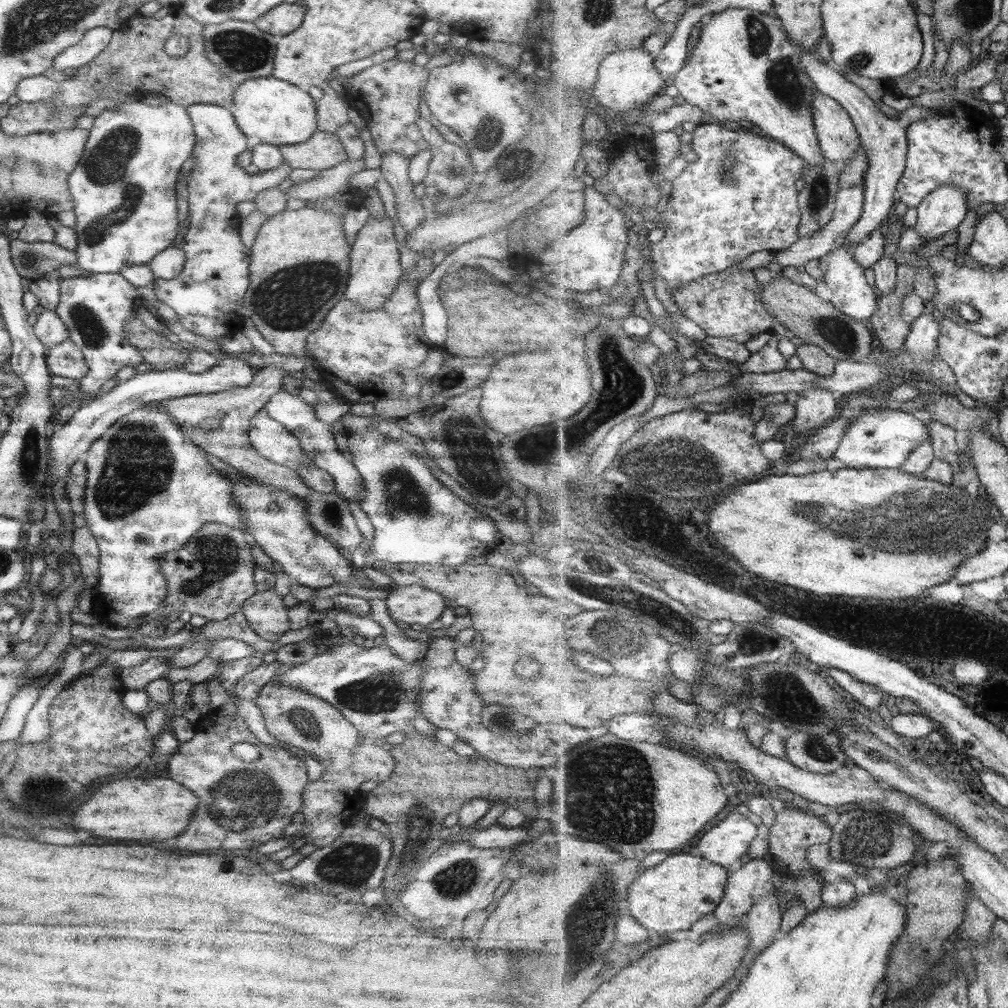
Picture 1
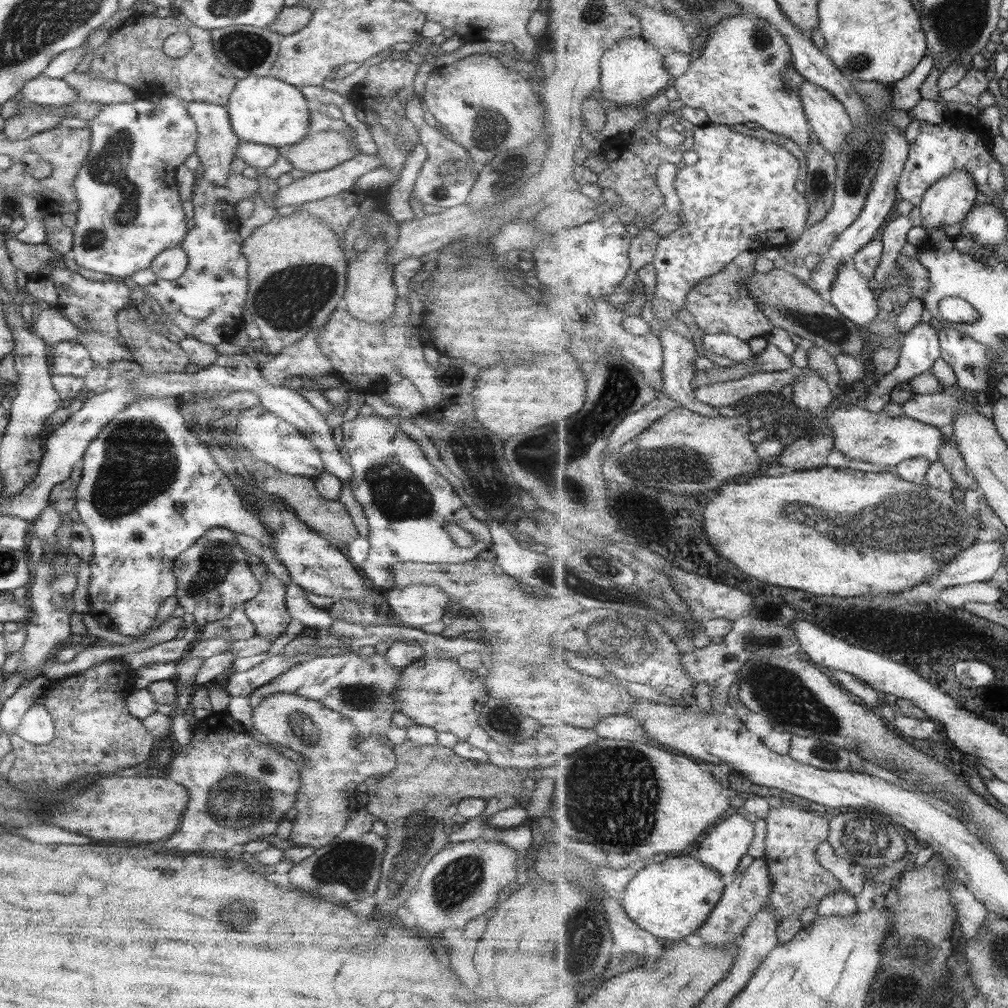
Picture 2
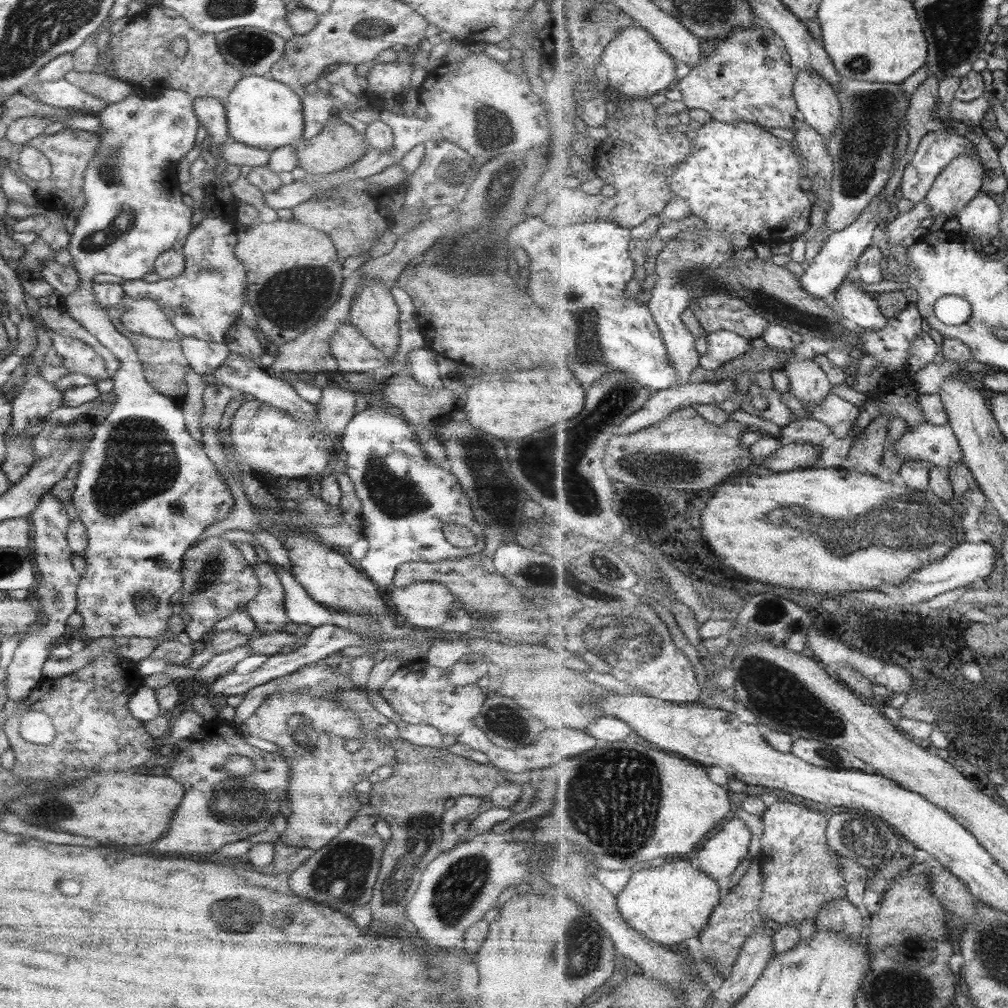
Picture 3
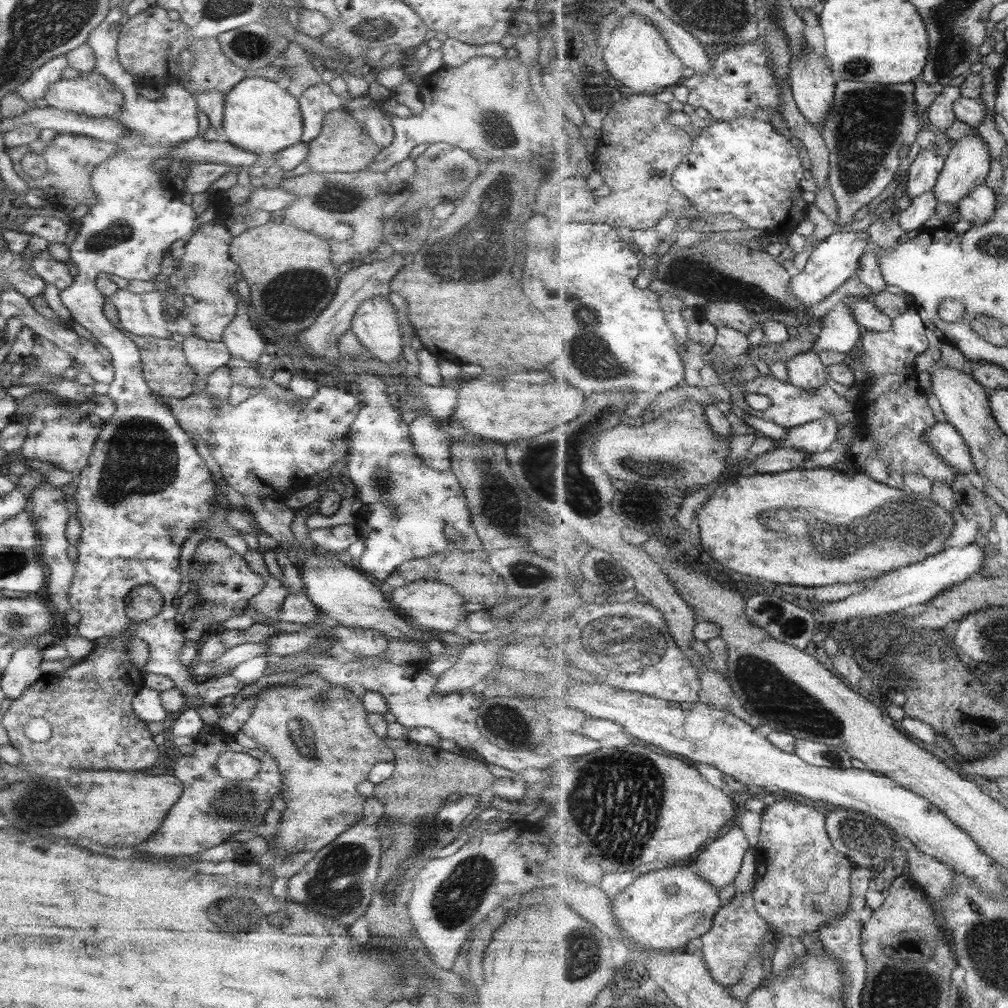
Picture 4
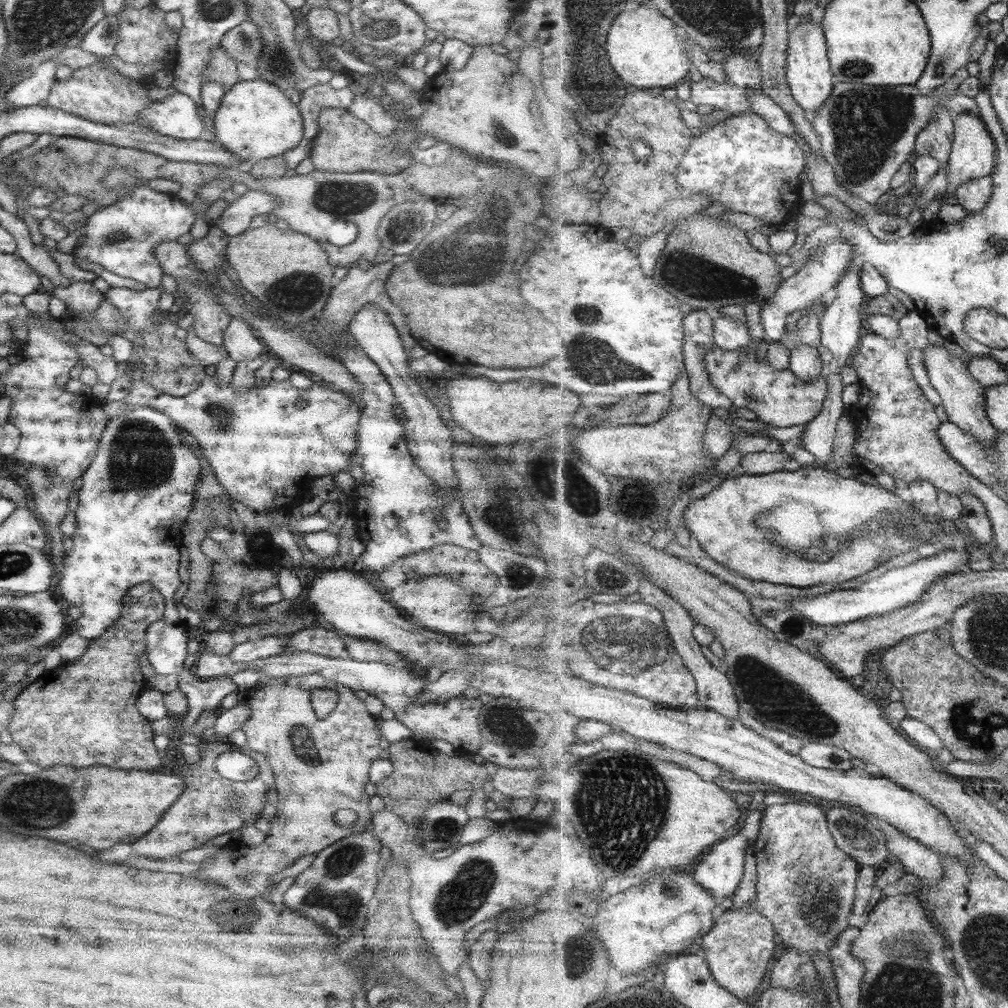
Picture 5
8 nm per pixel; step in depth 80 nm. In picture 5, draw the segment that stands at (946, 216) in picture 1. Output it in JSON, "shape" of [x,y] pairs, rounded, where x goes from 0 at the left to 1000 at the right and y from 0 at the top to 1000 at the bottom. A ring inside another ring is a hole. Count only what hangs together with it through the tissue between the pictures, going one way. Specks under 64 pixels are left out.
{"shape":[[[956,111],[947,118],[947,131],[942,158],[940,159],[940,186],[934,195],[948,194],[948,188],[958,181],[982,175],[987,167],[987,151],[990,150],[988,138],[980,130],[973,115]]]}

